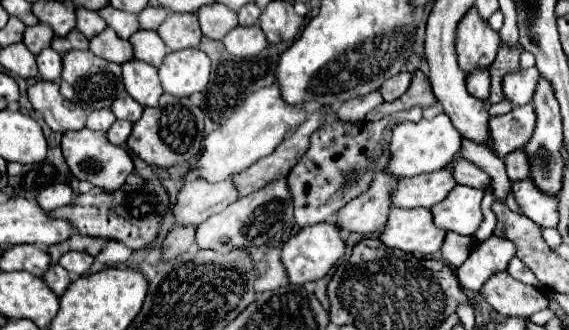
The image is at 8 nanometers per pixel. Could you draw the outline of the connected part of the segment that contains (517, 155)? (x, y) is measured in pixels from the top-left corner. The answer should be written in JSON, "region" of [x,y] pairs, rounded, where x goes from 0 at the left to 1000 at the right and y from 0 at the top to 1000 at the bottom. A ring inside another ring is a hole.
{"region":[[[921,452],[893,464],[886,476],[886,494],[889,494],[889,518],[893,518],[893,536],[900,555],[931,536],[931,488],[928,488],[928,470]]]}

